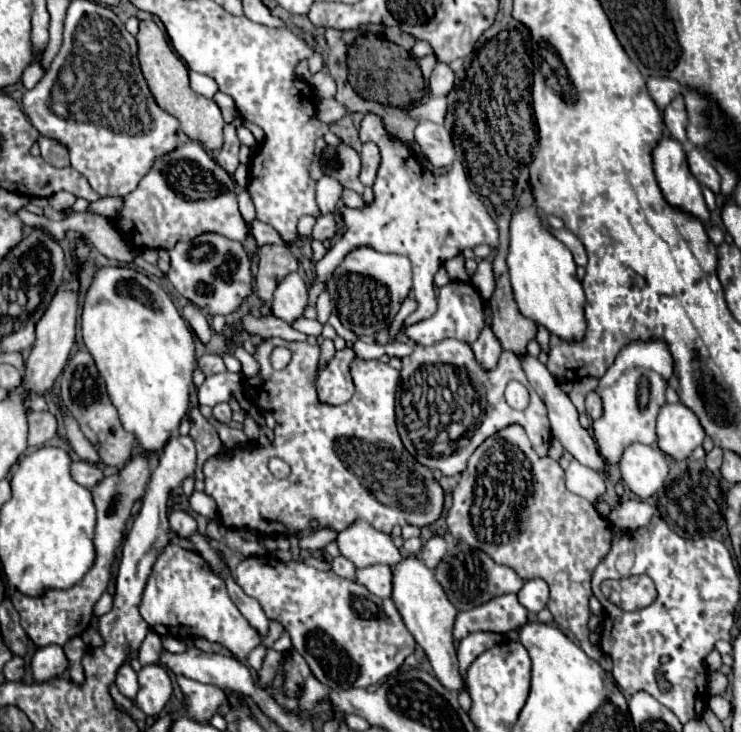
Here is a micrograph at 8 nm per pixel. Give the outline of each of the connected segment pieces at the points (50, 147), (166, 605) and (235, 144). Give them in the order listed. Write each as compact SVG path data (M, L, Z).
M40 136L38 140L40 144L40 150L42 150L42 158L46 162L50 162L52 166L56 168L64 168L64 166L70 166L70 160L68 160L68 148L56 140L50 140L50 138L44 138Z
M168 544L156 558L142 594L140 614L160 636L202 636L210 642L226 646L240 662L246 662L248 654L260 644L258 630L250 626L250 622L230 600L224 580L212 572L200 554L184 550L176 544Z
M236 116L230 124L224 126L224 146L216 158L216 162L228 172L234 174L234 170L238 168L238 148L240 148L240 140L236 136L236 128L242 124L242 118Z

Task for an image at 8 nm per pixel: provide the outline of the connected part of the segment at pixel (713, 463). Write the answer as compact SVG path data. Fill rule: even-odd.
M714 446L712 452L706 454L706 466L710 472L718 472L720 464L722 464L722 450L718 446Z

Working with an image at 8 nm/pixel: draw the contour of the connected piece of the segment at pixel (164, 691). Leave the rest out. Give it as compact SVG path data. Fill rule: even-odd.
M160 664L142 666L142 670L138 672L138 684L140 684L140 690L136 694L138 708L142 708L142 712L146 712L148 716L160 714L160 710L164 708L172 694L172 682L166 668Z

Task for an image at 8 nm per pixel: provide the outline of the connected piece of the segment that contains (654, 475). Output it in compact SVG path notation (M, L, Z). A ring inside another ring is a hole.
M632 444L626 448L620 460L620 472L626 486L640 498L646 500L658 492L668 476L668 462L660 448Z

